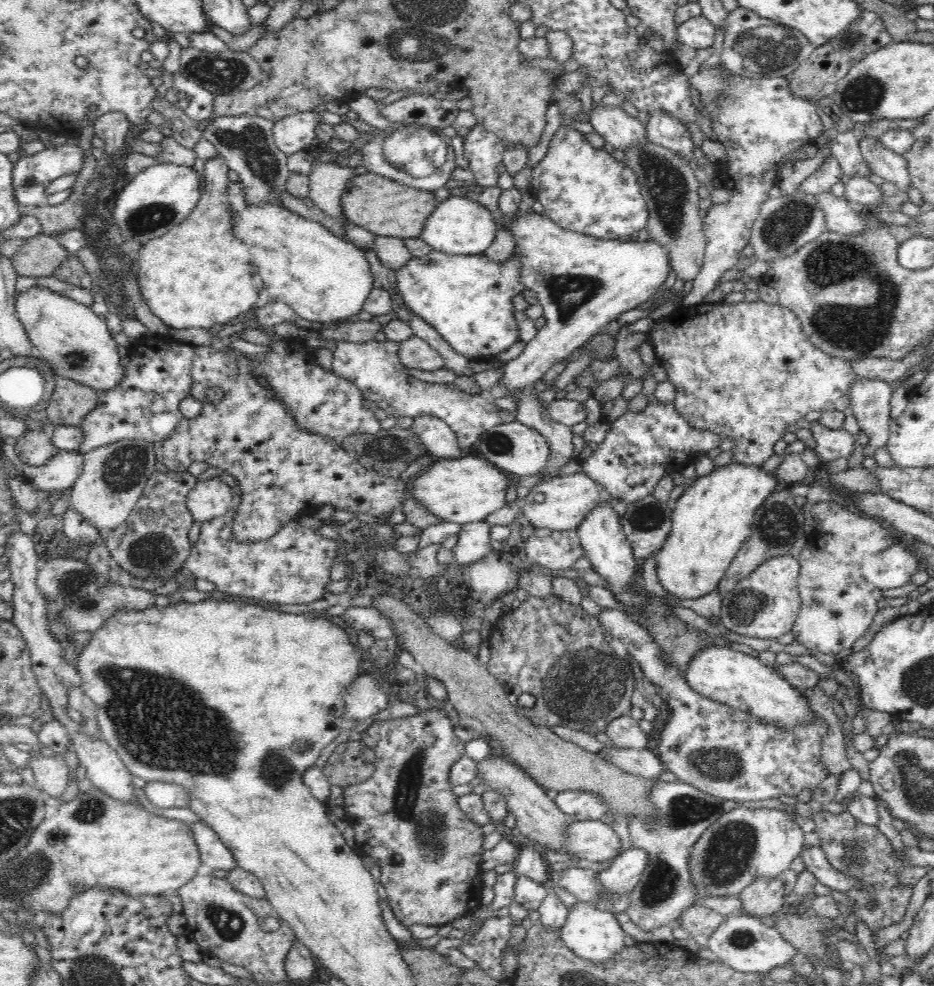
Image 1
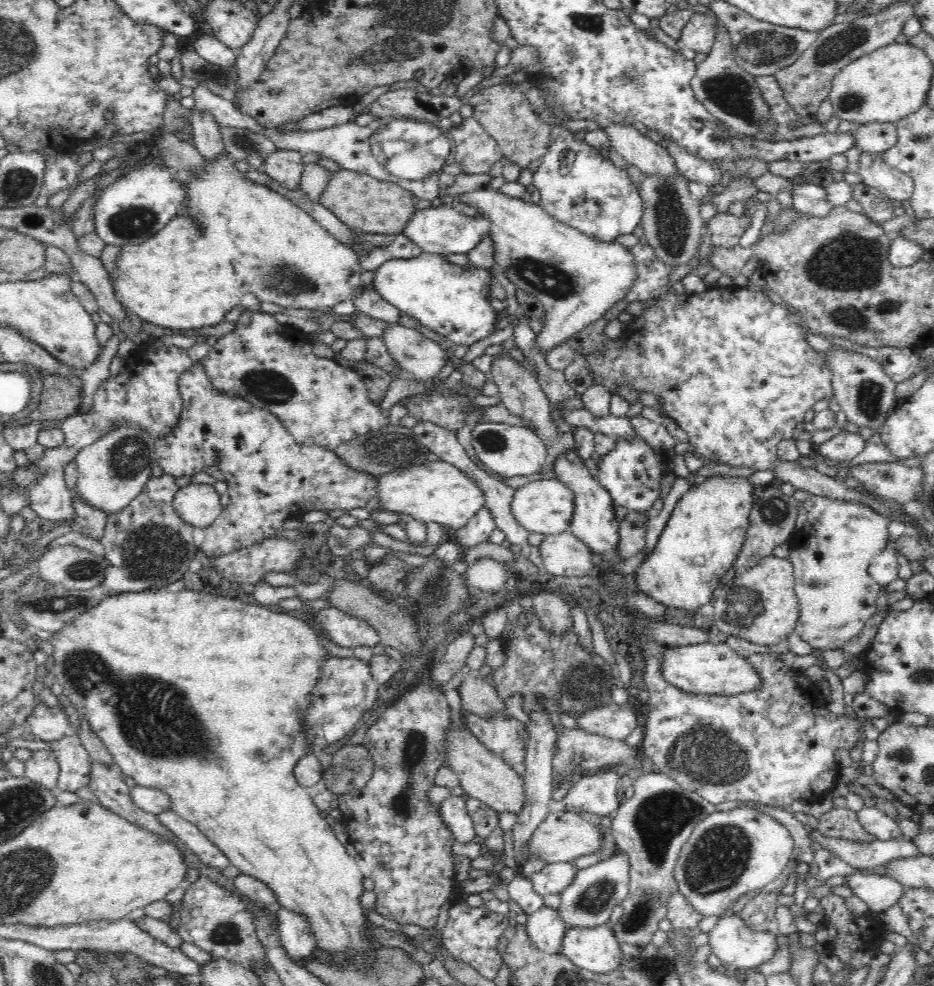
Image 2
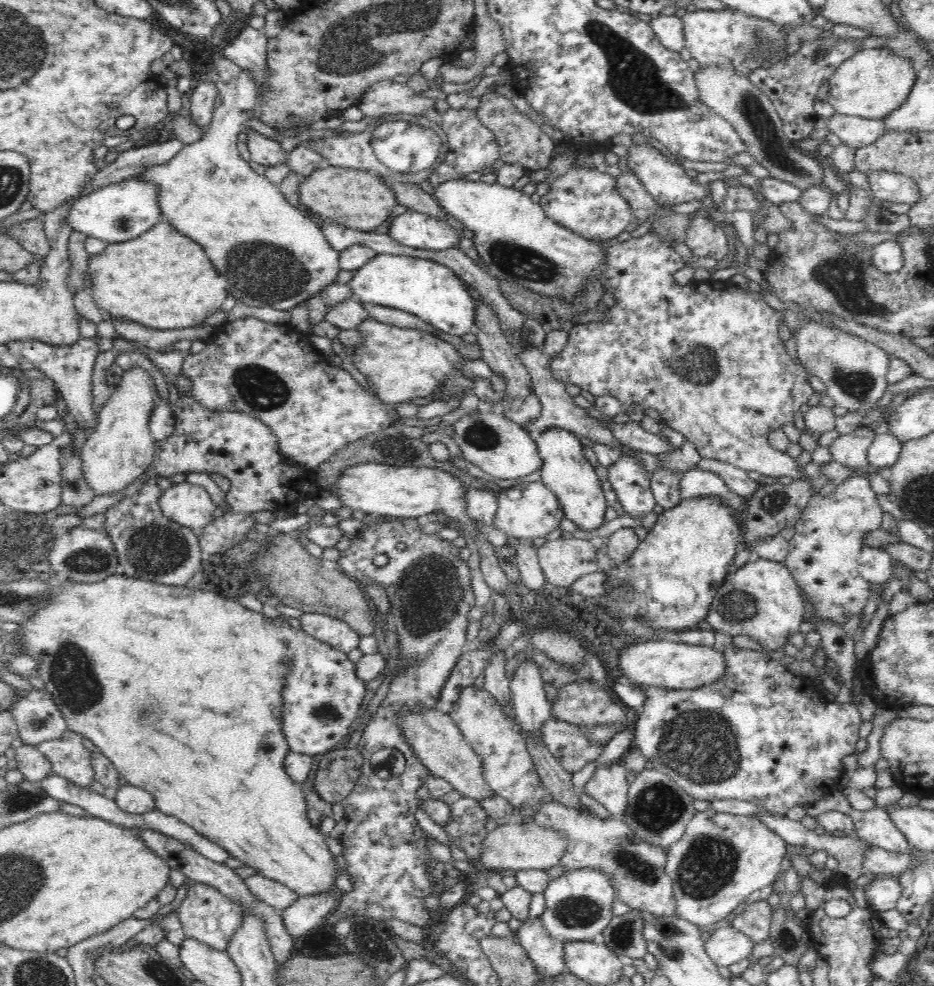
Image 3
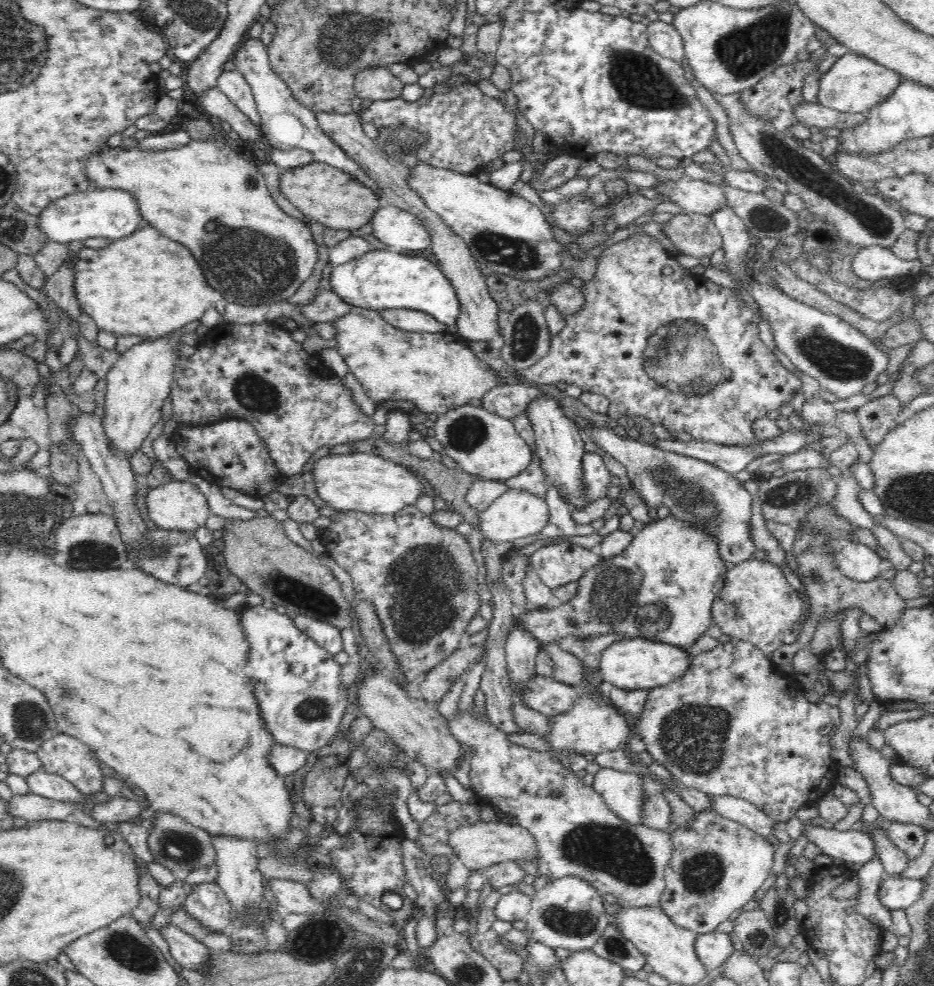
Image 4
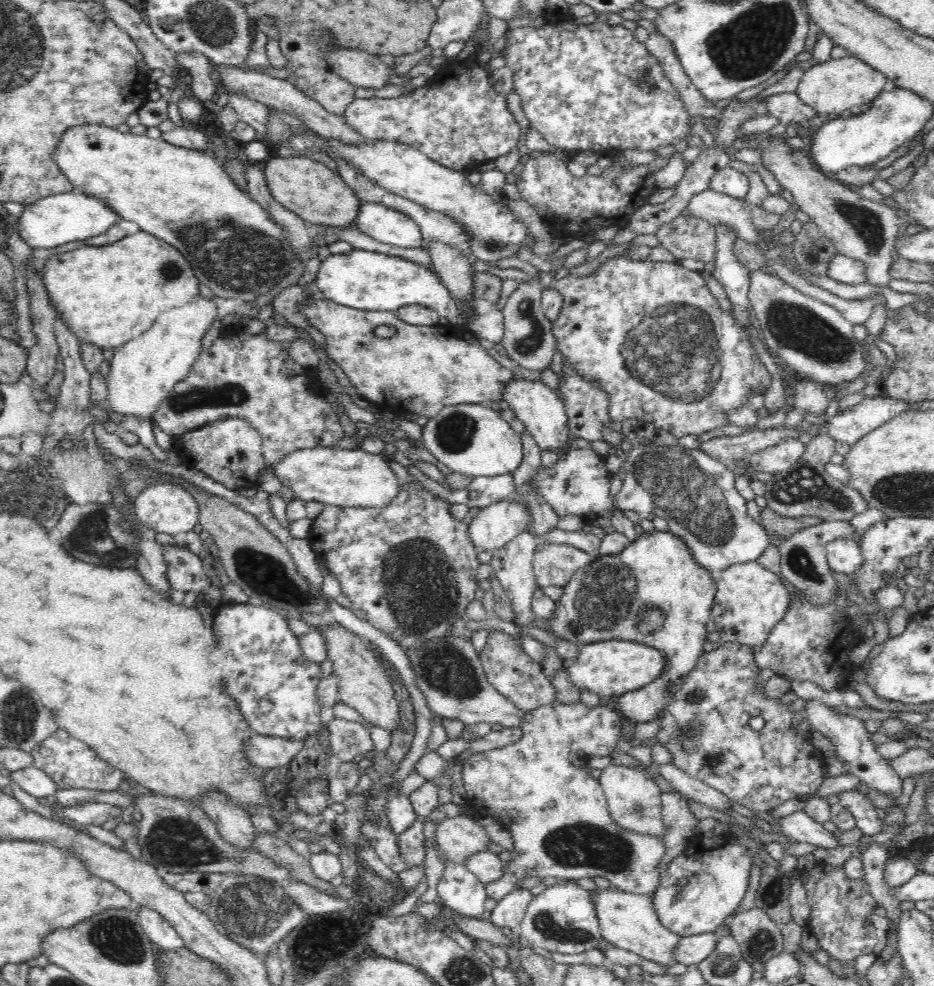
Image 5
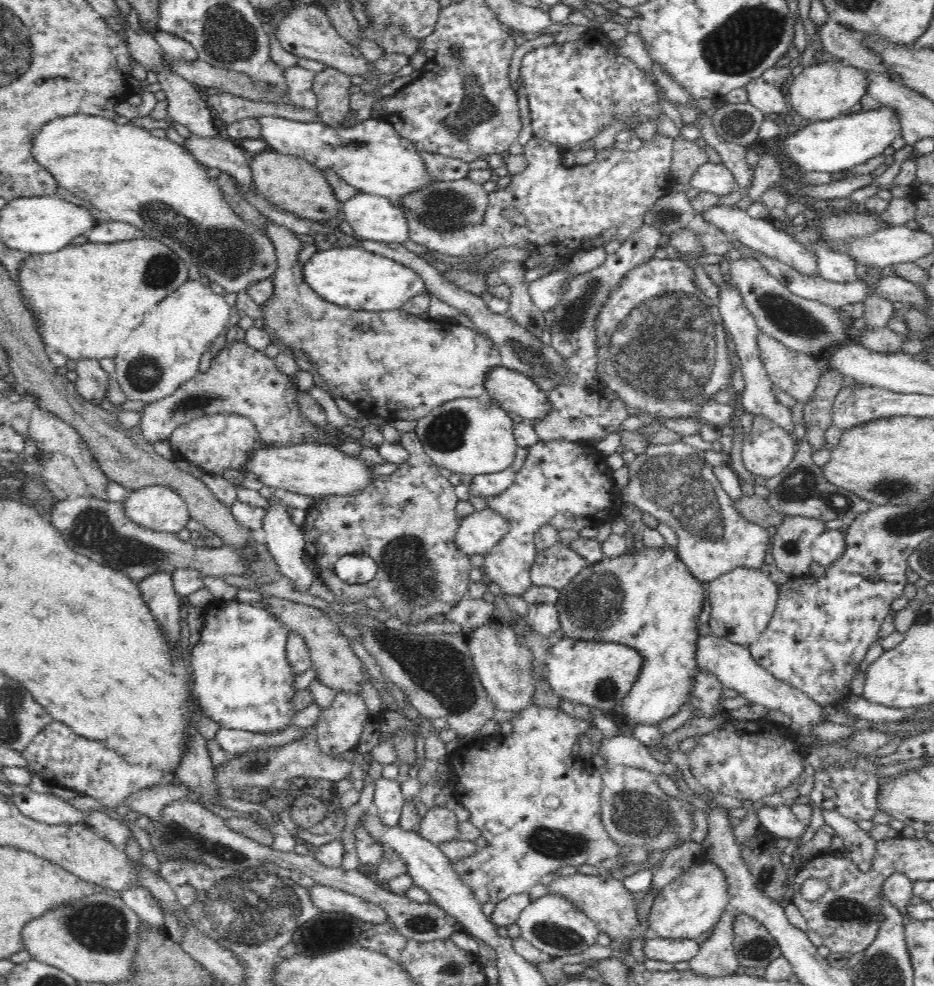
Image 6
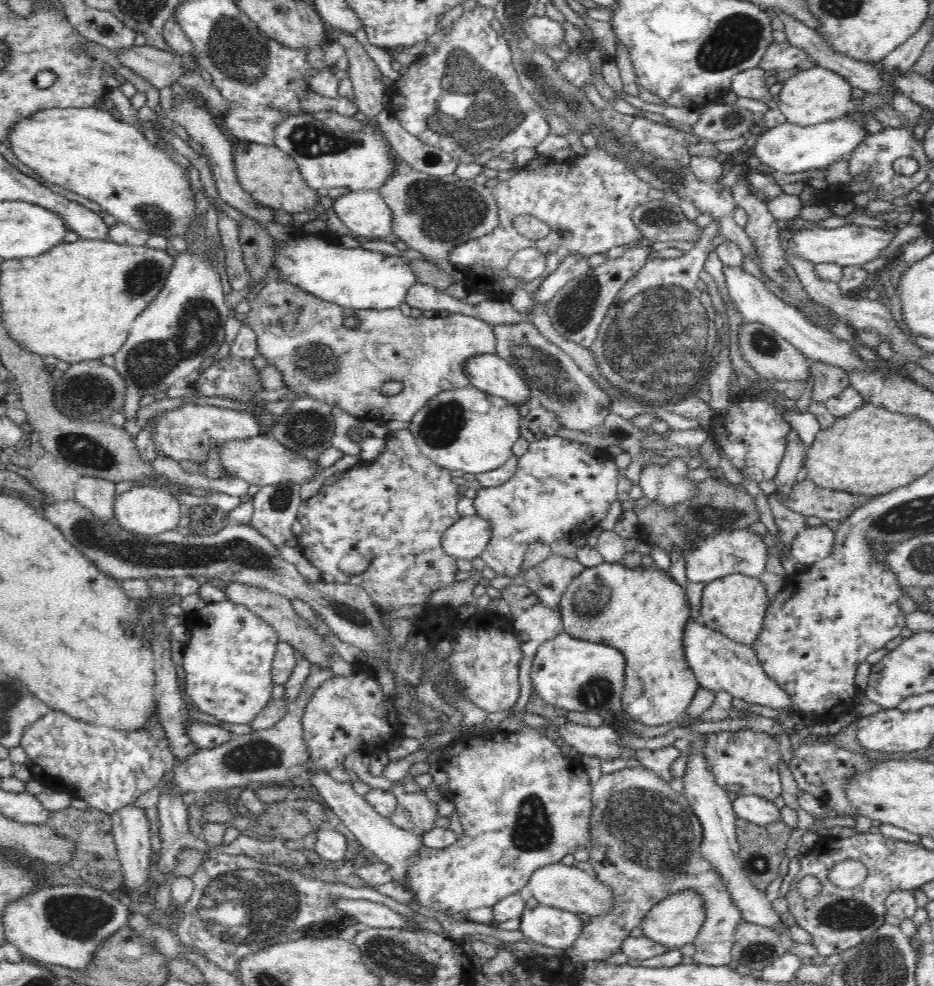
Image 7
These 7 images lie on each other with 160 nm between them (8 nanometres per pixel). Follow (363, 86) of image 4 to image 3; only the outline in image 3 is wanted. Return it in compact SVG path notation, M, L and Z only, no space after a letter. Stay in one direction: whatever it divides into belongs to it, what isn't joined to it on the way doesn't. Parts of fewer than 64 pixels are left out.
M392 79L375 82L362 93L357 106L366 118L391 114L422 116L430 109L436 109L434 98L421 96L405 83L394 82Z

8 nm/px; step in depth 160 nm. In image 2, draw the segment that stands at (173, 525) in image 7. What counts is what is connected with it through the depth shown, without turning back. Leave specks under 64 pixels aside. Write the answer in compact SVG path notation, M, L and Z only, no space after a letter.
M190 483L180 487L173 500L174 510L193 527L205 529L222 512L214 485Z

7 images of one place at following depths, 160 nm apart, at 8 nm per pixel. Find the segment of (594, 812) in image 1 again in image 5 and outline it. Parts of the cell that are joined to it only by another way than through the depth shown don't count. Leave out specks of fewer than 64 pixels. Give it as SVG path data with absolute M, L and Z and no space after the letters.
M611 763L601 770L598 782L606 796L611 818L618 826L638 834L663 838L666 825L662 817L661 791L648 774L642 769Z

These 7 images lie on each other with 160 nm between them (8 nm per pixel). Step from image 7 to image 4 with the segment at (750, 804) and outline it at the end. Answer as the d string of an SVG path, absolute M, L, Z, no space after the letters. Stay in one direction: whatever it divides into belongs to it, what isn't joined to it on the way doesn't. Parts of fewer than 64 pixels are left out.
M804 825L803 834L808 842L820 848L821 854L840 858L844 862L866 864L876 853L874 840L868 834L854 828L840 831L821 825Z

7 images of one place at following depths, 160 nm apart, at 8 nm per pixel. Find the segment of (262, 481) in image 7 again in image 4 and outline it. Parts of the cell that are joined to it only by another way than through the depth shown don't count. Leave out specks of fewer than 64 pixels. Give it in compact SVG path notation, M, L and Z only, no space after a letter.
M322 452L308 468L312 471L318 496L339 511L359 511L367 516L394 514L413 505L421 492L432 492L426 480L410 469L372 454L327 455Z

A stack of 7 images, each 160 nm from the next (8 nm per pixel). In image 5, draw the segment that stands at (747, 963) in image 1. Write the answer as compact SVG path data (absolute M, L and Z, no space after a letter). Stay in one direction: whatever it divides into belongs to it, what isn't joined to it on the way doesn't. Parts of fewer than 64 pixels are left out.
M714 932L682 937L675 946L674 958L686 966L701 963L710 956L716 944L718 944L718 938Z

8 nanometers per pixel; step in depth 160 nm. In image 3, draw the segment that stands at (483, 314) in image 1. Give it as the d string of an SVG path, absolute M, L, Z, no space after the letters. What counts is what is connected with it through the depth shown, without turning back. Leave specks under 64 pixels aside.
M378 254L353 271L352 279L347 282L359 302L404 310L428 322L437 331L452 336L473 332L476 324L475 300L466 285L453 270L438 262L392 254Z

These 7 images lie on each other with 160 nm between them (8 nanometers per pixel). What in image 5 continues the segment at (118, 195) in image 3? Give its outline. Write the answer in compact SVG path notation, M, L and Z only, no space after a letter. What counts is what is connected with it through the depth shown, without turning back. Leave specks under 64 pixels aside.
M68 192L40 198L38 202L24 206L24 212L18 220L18 235L34 249L51 249L76 241L86 241L108 232L112 226L118 225L120 217L100 200L90 194Z

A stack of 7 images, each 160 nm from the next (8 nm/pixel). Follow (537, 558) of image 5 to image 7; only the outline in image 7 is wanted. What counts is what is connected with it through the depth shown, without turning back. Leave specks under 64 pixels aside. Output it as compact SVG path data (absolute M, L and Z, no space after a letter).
M550 554L544 562L532 566L524 572L524 585L538 597L540 603L548 608L559 608L559 602L568 585L585 566L577 559L560 554Z

